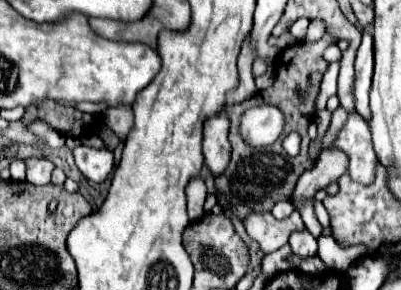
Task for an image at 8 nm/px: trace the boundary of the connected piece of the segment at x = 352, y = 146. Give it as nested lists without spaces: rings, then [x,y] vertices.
[[[349,115],[345,127],[339,131],[337,141],[331,145],[349,155],[349,177],[357,183],[369,185],[375,181],[377,155],[371,145],[371,133],[365,119]]]

